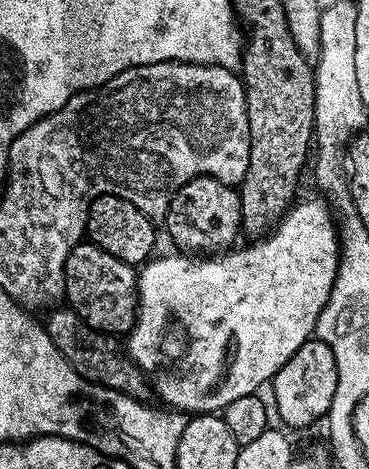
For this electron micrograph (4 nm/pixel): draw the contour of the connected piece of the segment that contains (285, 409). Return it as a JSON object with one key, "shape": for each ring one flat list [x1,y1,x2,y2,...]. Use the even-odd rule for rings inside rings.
{"shape":[[310,339,283,363,271,382,273,401,277,404,277,413,281,416,282,426,290,425,293,429,301,429,312,421,319,422,326,416,331,407,331,399,336,387,335,355,327,343,318,339]]}

